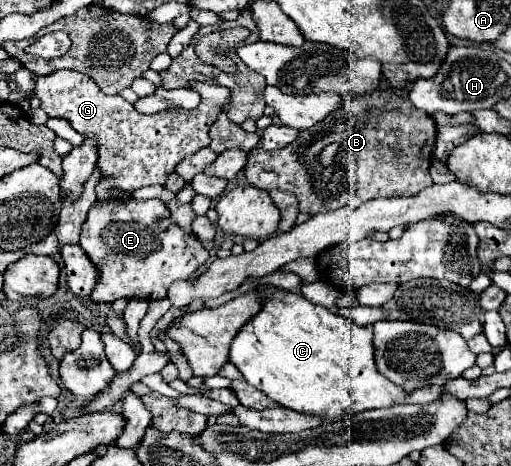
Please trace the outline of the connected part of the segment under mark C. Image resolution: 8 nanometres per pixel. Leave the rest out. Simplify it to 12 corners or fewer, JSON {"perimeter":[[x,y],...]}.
{"perimeter":[[274,287],[230,361],[330,425],[408,397],[372,327]]}

